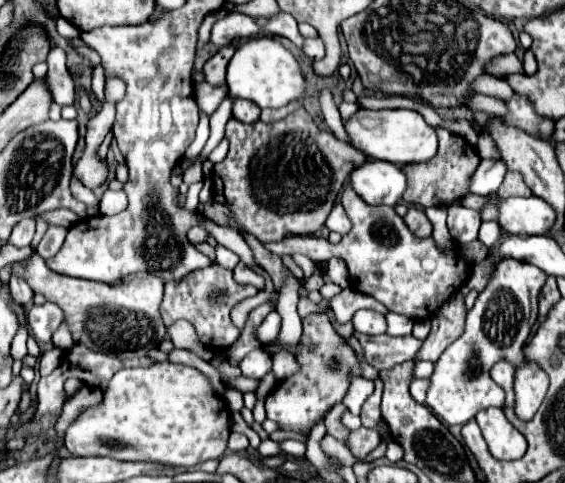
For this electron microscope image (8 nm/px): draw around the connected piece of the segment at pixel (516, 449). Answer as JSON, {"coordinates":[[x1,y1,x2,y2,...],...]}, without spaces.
{"coordinates":[[487,407,477,413,477,423,483,431,489,451,495,459,516,460,527,451,527,441,503,415,499,407]]}

